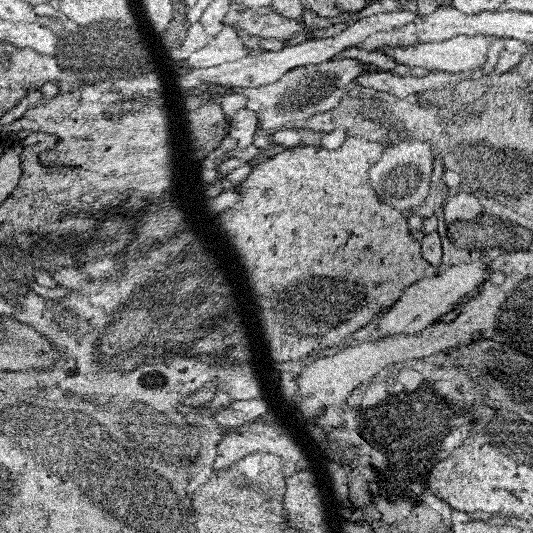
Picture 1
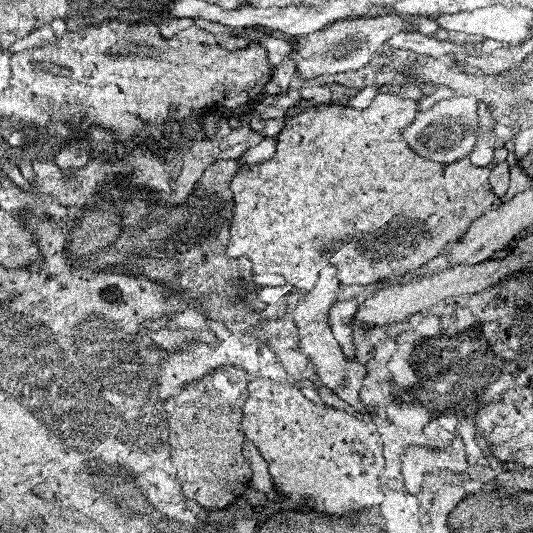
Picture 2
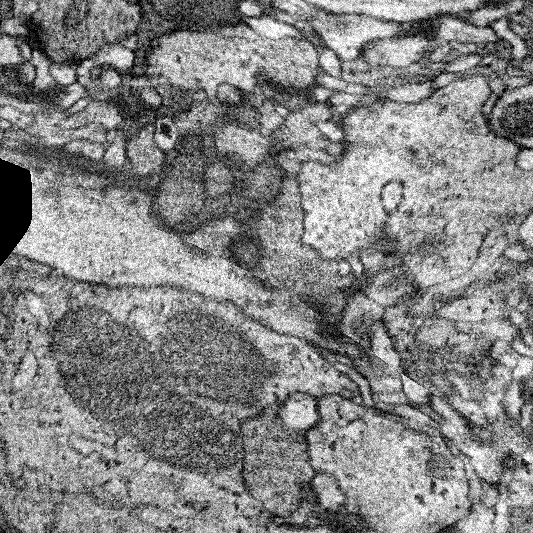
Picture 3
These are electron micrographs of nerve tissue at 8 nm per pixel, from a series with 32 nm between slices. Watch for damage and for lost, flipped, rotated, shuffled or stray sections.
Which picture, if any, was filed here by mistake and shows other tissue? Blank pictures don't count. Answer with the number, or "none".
none

